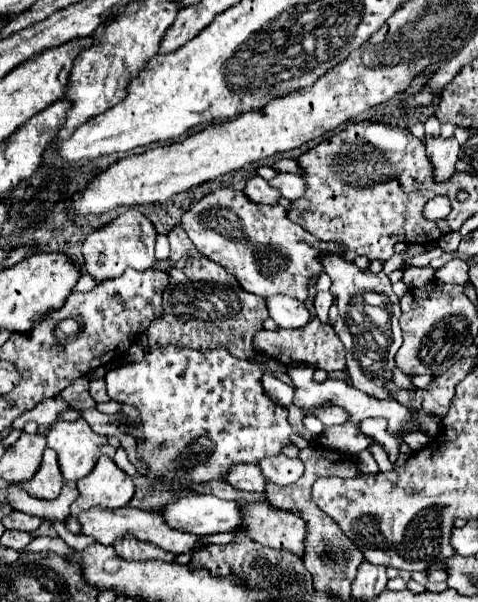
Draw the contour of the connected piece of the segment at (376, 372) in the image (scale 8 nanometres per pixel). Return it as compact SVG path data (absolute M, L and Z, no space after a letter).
M322 255L322 269L332 279L334 305L330 307L330 325L346 347L346 367L354 387L378 399L390 399L384 385L392 379L394 355L402 345L402 329L398 323L400 299L394 295L388 275L360 271L340 255Z

